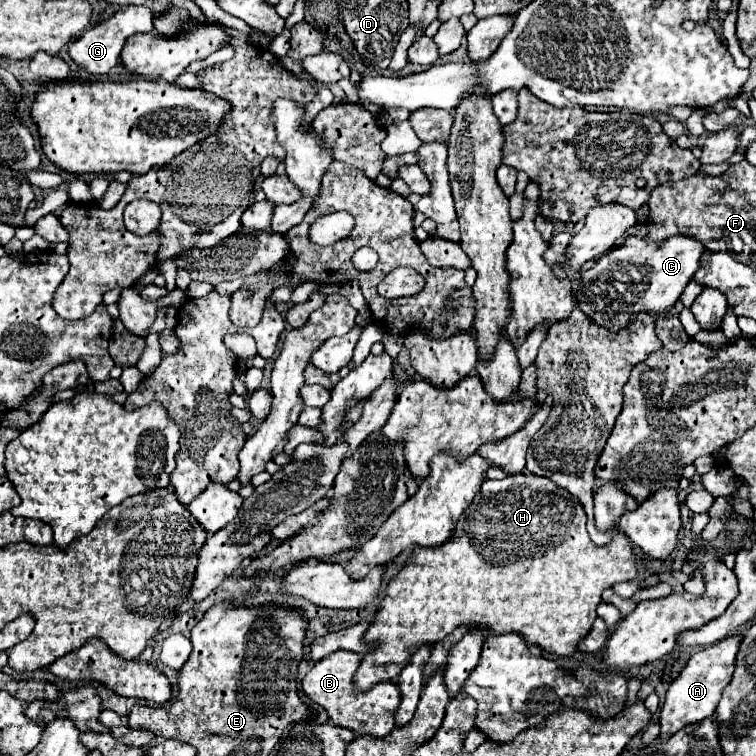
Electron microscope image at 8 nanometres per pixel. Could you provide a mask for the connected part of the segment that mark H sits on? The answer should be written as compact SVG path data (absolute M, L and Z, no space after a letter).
M524 472L514 478L484 480L480 492L456 522L448 542L430 550L418 548L404 570L388 584L386 596L364 634L364 642L374 644L374 650L362 656L362 664L354 674L354 692L366 692L386 680L396 682L420 646L434 646L458 626L486 634L516 632L528 646L538 646L560 658L572 656L592 630L602 592L616 582L634 580L638 574L636 554L628 538L616 528L612 532L614 540L608 546L596 546L586 532L582 504L564 492L552 494L546 478Z

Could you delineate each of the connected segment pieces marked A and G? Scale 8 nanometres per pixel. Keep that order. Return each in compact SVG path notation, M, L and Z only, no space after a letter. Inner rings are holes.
M738 636L726 638L710 648L696 652L688 660L680 676L670 684L664 704L660 708L660 738L662 740L668 740L670 736L674 736L682 726L702 722L704 718L714 714L720 702L720 694L724 686L730 682L730 674L734 672L734 658L738 652L738 642L740 642Z
M126 6L126 8L118 10L116 14L112 14L108 20L104 20L102 24L86 30L76 42L72 42L68 46L68 56L80 68L84 68L88 74L94 74L94 76L108 74L118 64L118 58L120 58L120 52L122 52L124 42L132 34L138 34L138 32L146 34L146 32L152 32L152 30L154 30L154 24L152 24L150 10L146 10L144 6Z

